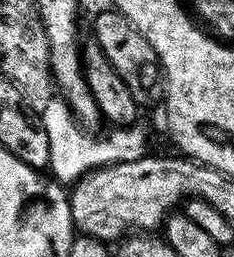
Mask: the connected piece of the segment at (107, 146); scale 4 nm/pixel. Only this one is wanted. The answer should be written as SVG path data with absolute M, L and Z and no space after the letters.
M60 97L49 100L39 116L47 134L51 156L49 169L52 176L61 183L72 183L84 173L105 165L113 165L115 162L134 162L145 157L150 150L148 147L151 131L145 119L138 120L136 125L130 127L113 127L105 135L93 136L89 134L92 132L82 129L69 105Z

